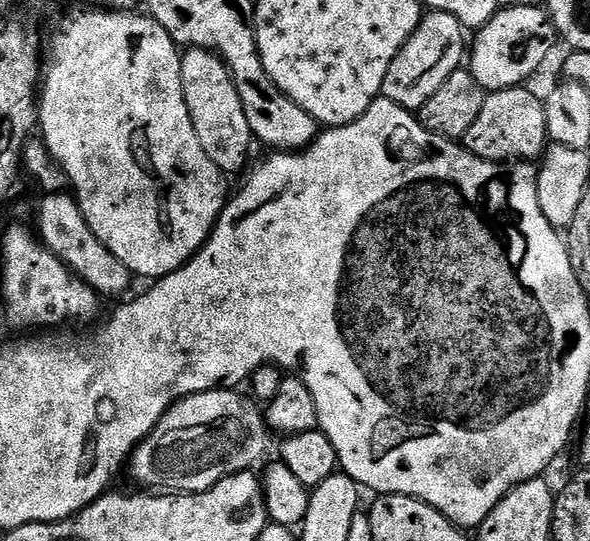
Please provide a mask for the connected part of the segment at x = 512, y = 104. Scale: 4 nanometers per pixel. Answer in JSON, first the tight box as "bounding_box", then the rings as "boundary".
{"bounding_box":[466,86,549,162],"boundary":[[[517,86],[485,95],[482,114],[478,114],[478,122],[470,126],[466,147],[483,160],[536,162],[543,157],[549,140],[545,101],[536,97],[528,86]]]}

